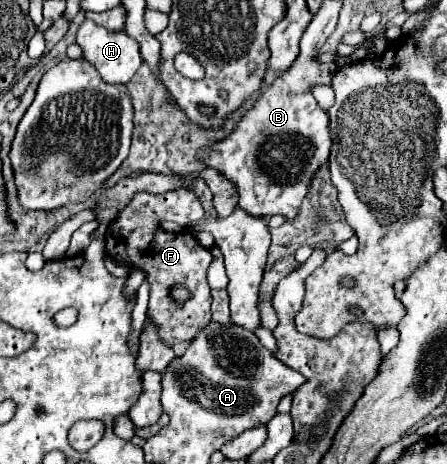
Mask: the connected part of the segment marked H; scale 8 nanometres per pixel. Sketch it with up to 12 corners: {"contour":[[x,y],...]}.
{"contour":[[85,19],[75,41],[107,83],[129,83],[139,43]]}

